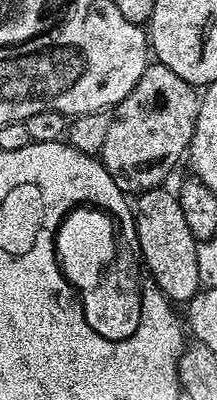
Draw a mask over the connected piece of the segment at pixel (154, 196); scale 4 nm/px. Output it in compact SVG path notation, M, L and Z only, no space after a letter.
M163 186L150 188L147 192L138 193L136 200L139 201L134 201L137 251L147 275L168 300L191 302L201 291L197 272L199 244L185 223L185 214L181 214L178 195L174 191L166 192L165 189Z

